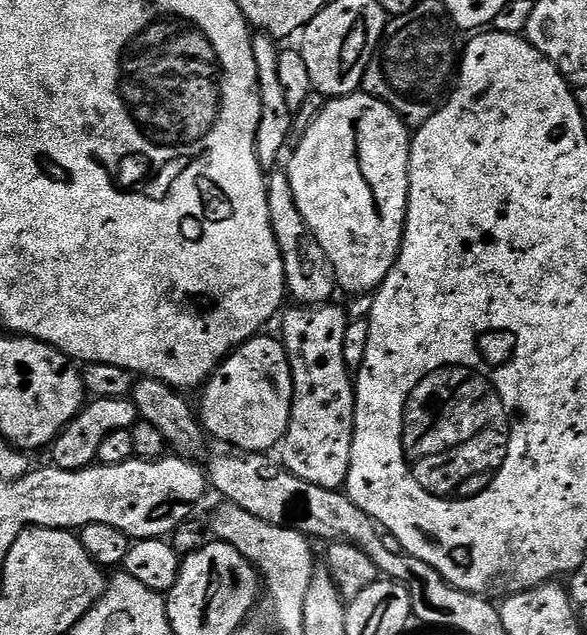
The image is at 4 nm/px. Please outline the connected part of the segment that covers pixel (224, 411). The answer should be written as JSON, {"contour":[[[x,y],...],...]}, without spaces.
{"contour":[[[252,337],[243,342],[233,354],[226,355],[218,363],[214,373],[206,379],[200,390],[202,399],[196,402],[203,431],[213,441],[215,438],[218,442],[227,442],[230,445],[227,447],[237,448],[242,452],[270,452],[273,446],[275,449],[286,435],[294,403],[294,381],[286,350],[277,337],[262,337]]]}

